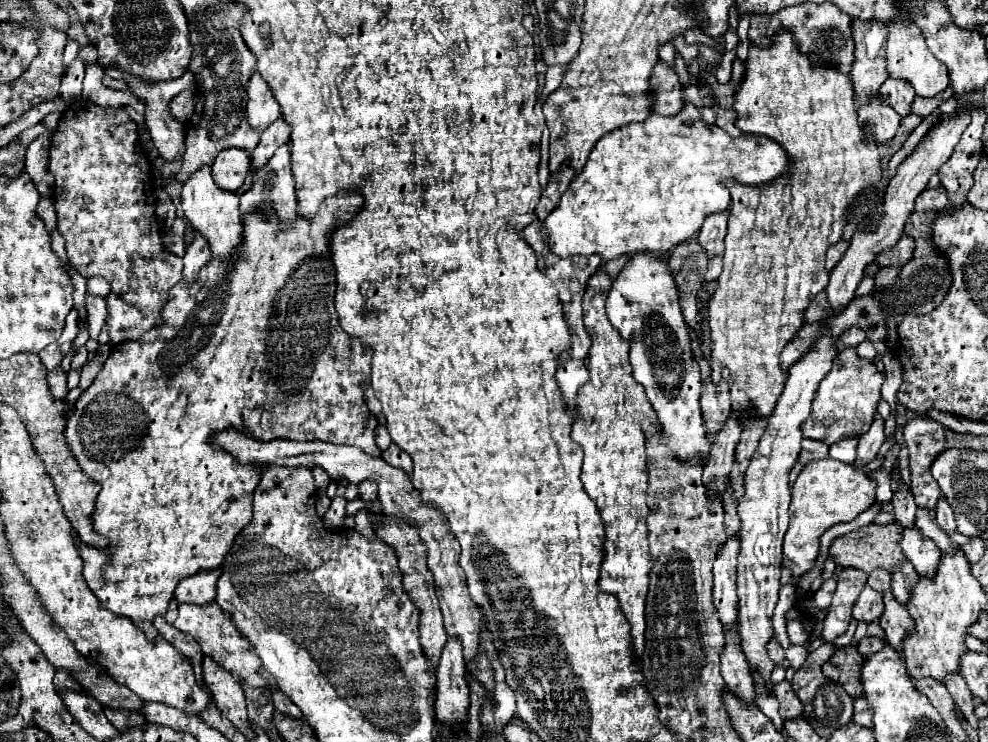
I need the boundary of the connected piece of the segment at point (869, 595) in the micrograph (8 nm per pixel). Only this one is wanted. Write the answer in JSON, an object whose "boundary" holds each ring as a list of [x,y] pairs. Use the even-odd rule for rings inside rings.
{"boundary":[[[864,587],[862,595],[858,597],[858,601],[854,605],[852,617],[856,621],[862,621],[862,623],[872,623],[872,621],[880,619],[882,613],[884,613],[882,595],[878,595],[878,591],[874,591],[870,587]]]}

